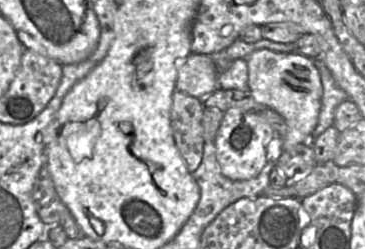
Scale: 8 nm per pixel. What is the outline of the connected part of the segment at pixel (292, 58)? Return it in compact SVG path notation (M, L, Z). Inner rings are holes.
M260 49L252 52L245 60L248 64L248 90L258 103L279 113L287 125L286 135L279 139L280 150L289 150L301 143L311 143L323 95L315 59L294 52Z

